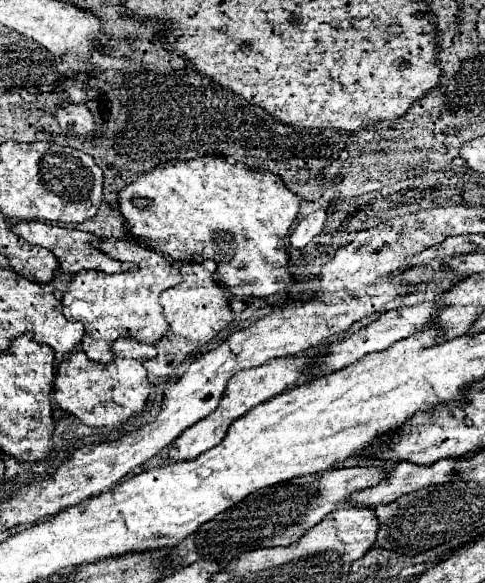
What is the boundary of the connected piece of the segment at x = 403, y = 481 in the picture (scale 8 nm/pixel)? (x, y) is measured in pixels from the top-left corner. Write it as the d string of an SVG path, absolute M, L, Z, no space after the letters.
M442 459L430 467L420 467L410 461L400 461L378 485L352 493L346 501L358 507L378 507L384 503L392 503L398 497L422 487L446 483L446 479L454 475L452 469L456 467L456 463L458 459Z

